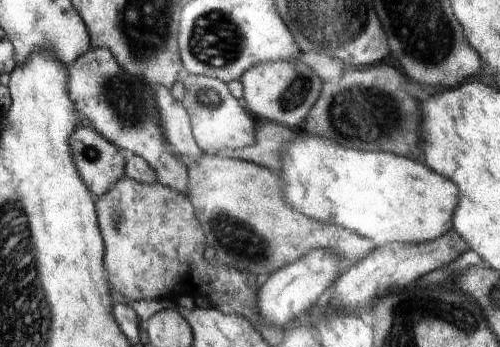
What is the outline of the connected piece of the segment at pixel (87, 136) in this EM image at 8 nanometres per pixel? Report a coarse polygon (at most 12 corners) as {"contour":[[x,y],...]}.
{"contour":[[79,125],[70,146],[97,197],[125,177],[127,154]]}

